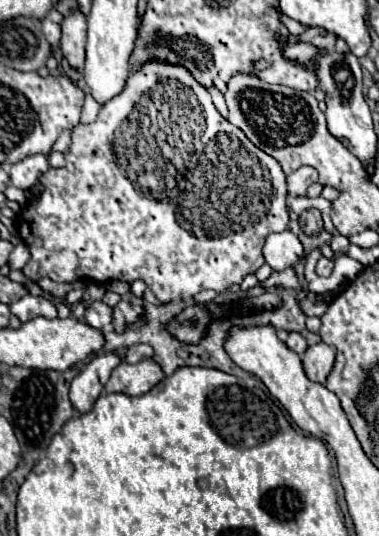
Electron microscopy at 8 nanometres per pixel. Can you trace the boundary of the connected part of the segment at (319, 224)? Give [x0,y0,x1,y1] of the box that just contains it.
[301,208,323,234]

